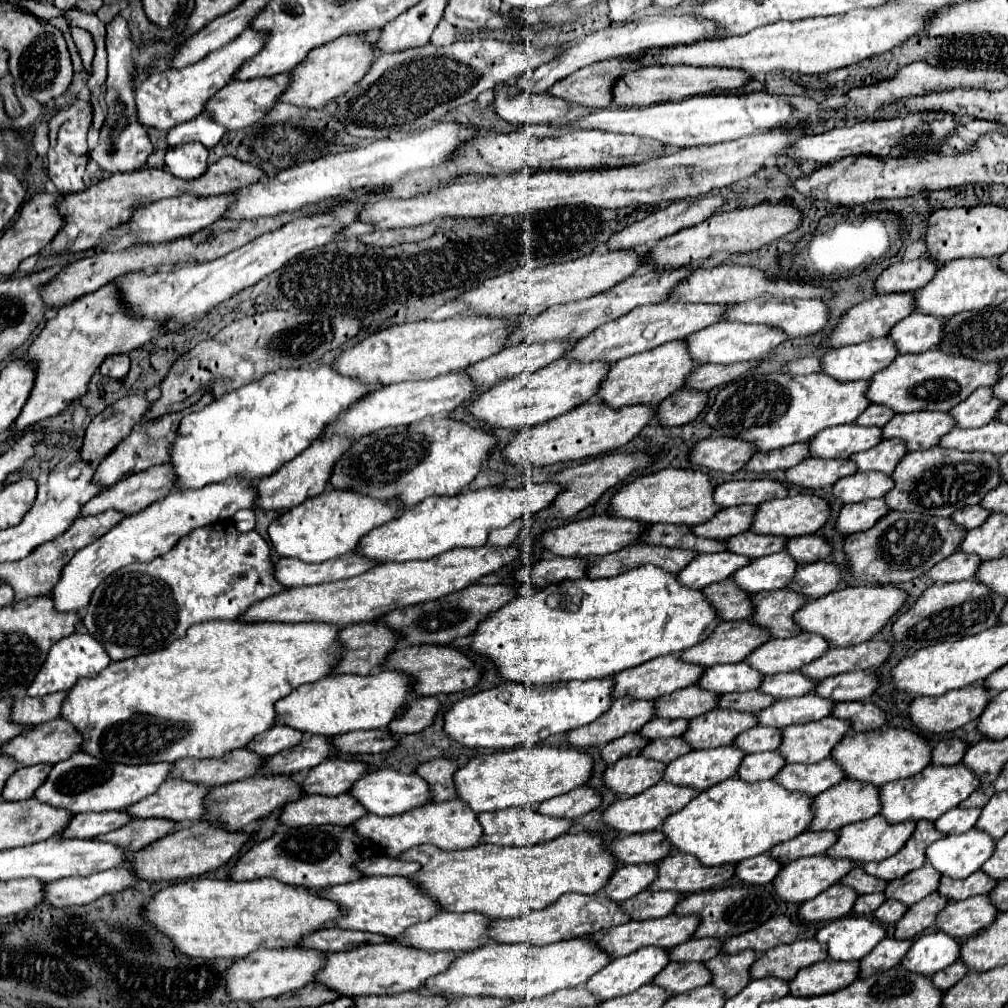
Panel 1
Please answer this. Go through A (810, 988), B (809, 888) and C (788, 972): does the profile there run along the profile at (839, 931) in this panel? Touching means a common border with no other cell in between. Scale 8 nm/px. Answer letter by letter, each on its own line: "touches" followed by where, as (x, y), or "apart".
A: touches (842, 960)
B: apart
C: touches (824, 944)

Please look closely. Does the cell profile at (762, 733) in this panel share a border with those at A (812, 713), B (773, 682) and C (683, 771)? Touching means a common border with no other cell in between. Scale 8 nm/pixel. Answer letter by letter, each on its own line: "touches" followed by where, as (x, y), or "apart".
A: touches (769, 726)
B: apart
C: touches (739, 748)

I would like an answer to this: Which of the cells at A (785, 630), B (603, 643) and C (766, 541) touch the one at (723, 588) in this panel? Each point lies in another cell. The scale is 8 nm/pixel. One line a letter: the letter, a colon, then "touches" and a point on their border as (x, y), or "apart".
A: touches (751, 607)
B: touches (710, 605)
C: apart

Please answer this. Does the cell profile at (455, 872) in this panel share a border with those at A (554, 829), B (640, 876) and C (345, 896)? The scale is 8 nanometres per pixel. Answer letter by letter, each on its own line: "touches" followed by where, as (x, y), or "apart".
A: touches (523, 846)
B: touches (608, 878)
C: touches (424, 893)

